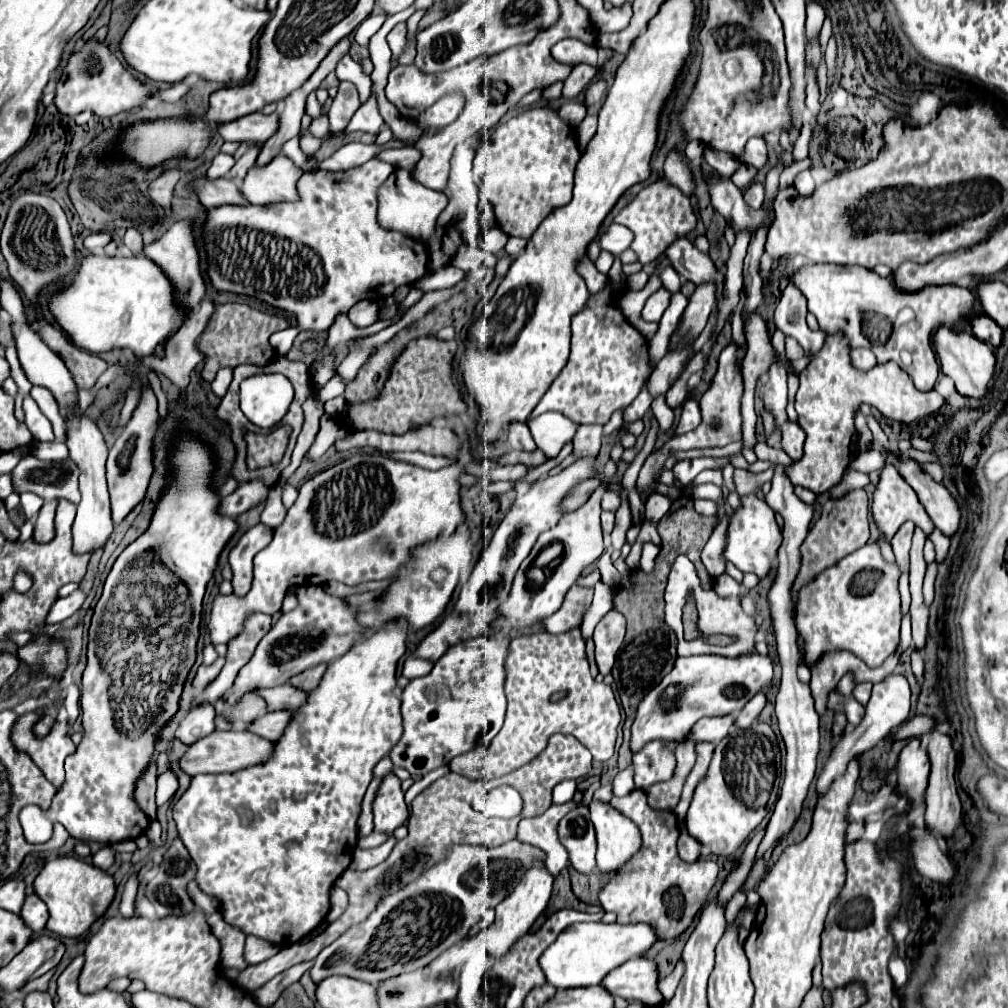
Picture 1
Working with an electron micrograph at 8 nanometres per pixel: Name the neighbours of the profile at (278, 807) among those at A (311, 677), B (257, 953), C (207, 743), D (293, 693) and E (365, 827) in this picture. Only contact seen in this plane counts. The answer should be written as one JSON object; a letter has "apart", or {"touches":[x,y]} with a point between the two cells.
{"A":{"touches":[320,679]},"B":{"touches":[264,939]},"C":{"touches":[239,770]},"D":{"touches":[302,703]},"E":{"touches":[360,807]}}

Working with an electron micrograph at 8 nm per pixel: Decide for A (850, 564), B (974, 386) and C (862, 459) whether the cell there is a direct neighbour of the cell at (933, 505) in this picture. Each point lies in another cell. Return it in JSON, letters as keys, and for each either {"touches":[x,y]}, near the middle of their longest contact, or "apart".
{"A":"apart","B":"apart","C":{"touches":[883,455]}}

